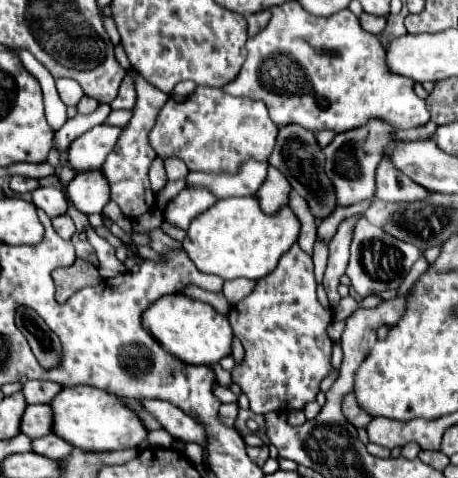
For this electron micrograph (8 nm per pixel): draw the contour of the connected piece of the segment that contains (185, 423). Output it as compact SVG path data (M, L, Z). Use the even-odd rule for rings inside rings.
M143 401L143 405L159 419L163 429L167 429L173 437L181 437L183 441L197 443L205 451L205 461L207 461L207 443L203 443L203 427L195 423L187 413L183 413L179 407L167 403L167 401Z

